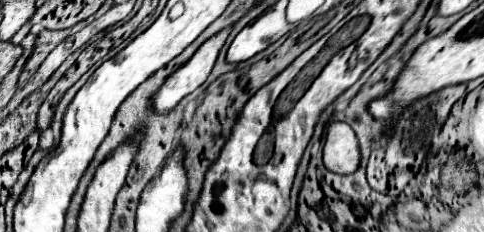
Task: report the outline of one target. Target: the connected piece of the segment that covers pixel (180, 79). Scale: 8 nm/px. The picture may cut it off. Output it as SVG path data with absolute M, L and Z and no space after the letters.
M227 26L209 40L205 40L183 66L179 66L173 74L167 76L159 92L155 92L151 98L151 106L157 114L169 114L187 94L191 94L207 80L231 28L233 26Z

